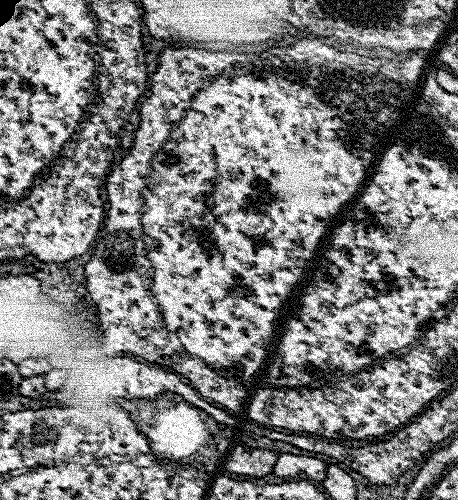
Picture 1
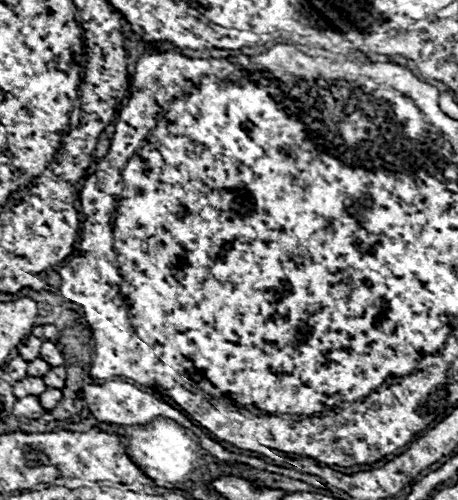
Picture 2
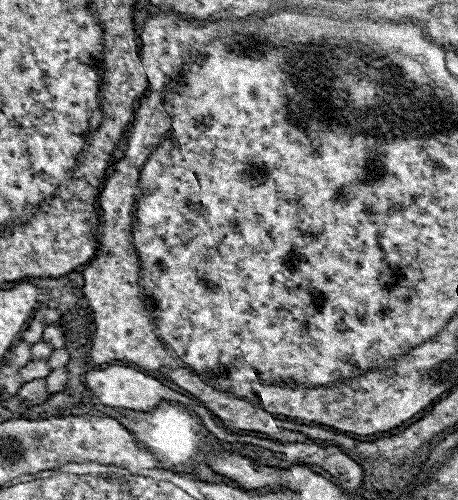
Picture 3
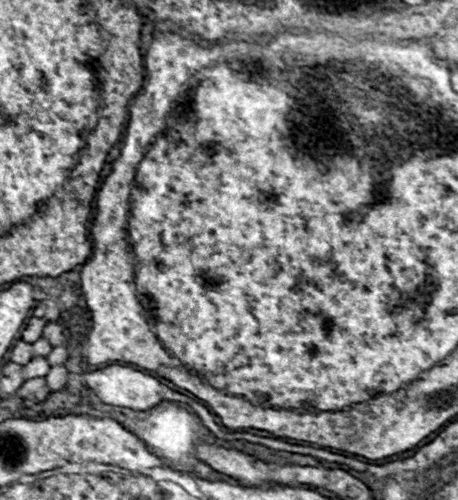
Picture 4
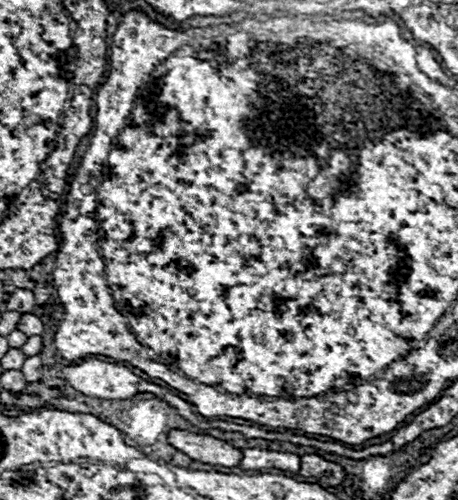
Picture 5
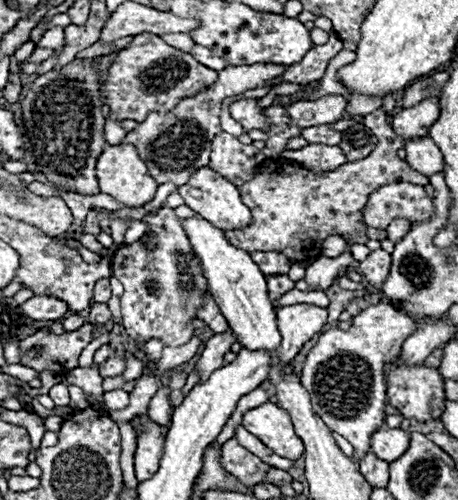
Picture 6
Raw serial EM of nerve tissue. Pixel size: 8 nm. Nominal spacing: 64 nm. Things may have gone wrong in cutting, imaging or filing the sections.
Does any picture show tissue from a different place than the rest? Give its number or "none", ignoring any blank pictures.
6

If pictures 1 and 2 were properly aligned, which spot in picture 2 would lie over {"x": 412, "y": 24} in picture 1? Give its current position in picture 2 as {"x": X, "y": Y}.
{"x": 383, "y": 37}

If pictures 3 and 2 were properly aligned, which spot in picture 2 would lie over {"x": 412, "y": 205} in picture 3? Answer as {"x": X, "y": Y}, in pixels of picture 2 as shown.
{"x": 400, "y": 238}

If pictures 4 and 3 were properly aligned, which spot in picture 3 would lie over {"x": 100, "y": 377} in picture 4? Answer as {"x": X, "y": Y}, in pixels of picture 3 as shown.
{"x": 101, "y": 377}

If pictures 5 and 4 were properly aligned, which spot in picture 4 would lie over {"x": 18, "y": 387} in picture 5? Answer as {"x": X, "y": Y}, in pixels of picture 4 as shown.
{"x": 43, "y": 393}

